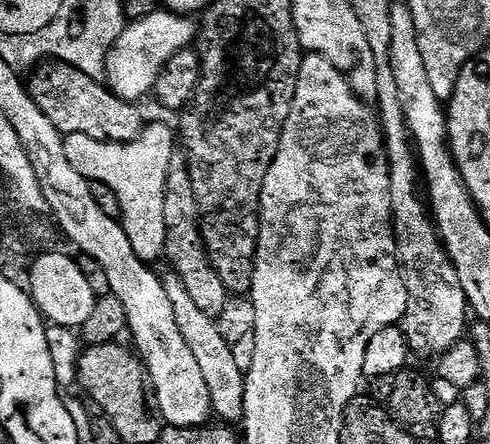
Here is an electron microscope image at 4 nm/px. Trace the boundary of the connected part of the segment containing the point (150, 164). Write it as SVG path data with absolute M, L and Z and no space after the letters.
M158 122L155 126L147 125L142 134L135 142L101 142L92 140L92 136L80 136L79 134L67 134L64 137L64 153L80 172L80 176L90 179L91 182L108 184L112 192L120 200L122 209L121 224L128 240L132 240L132 248L136 248L136 256L147 264L154 264L154 261L160 259L166 253L166 225L164 224L164 184L168 180L168 168L170 161L173 160L176 153L176 134L169 130L164 123Z

